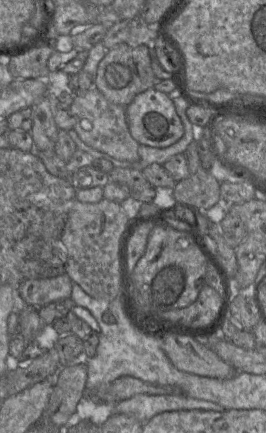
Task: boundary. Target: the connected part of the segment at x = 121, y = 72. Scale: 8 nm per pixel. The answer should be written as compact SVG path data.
M119 43L106 51L94 76L94 86L111 103L127 106L140 93L153 88L159 81L153 73L149 49L146 45Z

